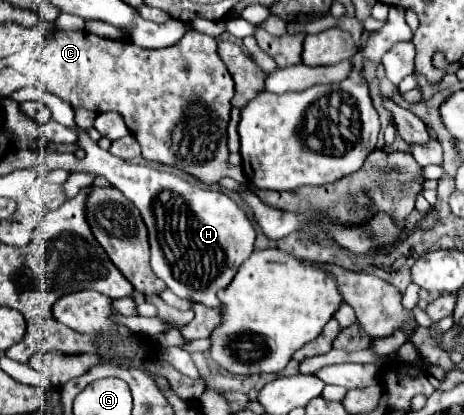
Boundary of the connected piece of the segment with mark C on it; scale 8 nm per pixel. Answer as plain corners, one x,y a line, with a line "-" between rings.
188,26
188,32
184,34
184,38
178,44
174,44
170,48
164,48
164,50
140,50
138,46
132,46
132,42
128,42
128,40
104,40
104,38
98,38
98,36
94,36
94,34
86,32
86,30
68,30
68,32
58,30
58,32
52,32
52,36
42,46
42,50
40,50
40,70
38,70
38,74
34,74
34,78
36,78
36,82
34,82
36,88
60,96
72,108
88,108
88,110
96,113
108,111
119,113
130,133
134,134
132,130
136,130
134,138
140,142
140,146
142,146
142,158
148,160
148,162
160,162
160,164
166,164
166,166
172,166
174,164
176,168
180,168
182,172
198,178
204,184
216,184
224,176
230,176
230,178
234,178
240,184
246,182
246,176
244,176
242,168
228,166
228,150
226,150
228,148
228,144
226,144
226,124
228,124
228,110
232,108
230,106
230,100
234,96
234,80
232,80
230,72
226,70
224,62
220,60
218,52
216,52
216,40
210,38
210,36
206,36
206,34
200,34
200,32
192,30
190,26

